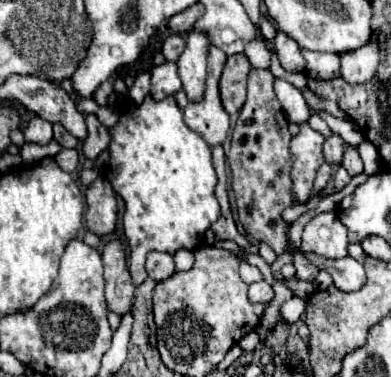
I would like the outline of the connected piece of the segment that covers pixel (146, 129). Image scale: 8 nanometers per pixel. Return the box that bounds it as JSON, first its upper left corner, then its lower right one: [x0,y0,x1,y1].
[106,96,220,286]

